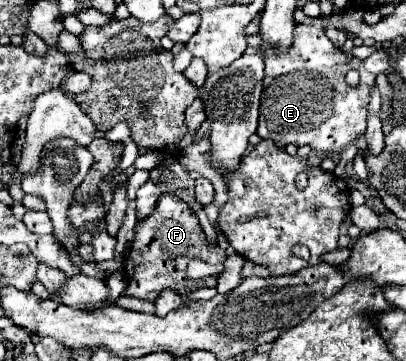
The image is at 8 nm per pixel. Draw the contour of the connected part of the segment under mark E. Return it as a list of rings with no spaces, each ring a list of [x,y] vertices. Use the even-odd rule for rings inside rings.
[[[298,24],[294,42],[286,52],[274,54],[270,48],[262,54],[266,60],[266,76],[256,134],[274,140],[282,148],[288,144],[310,144],[320,152],[340,152],[354,142],[366,130],[366,106],[372,84],[378,72],[386,74],[390,70],[386,50],[376,50],[366,60],[348,58],[328,40],[322,26]],[[350,68],[360,72],[360,84],[356,88],[350,88],[344,78]]]

